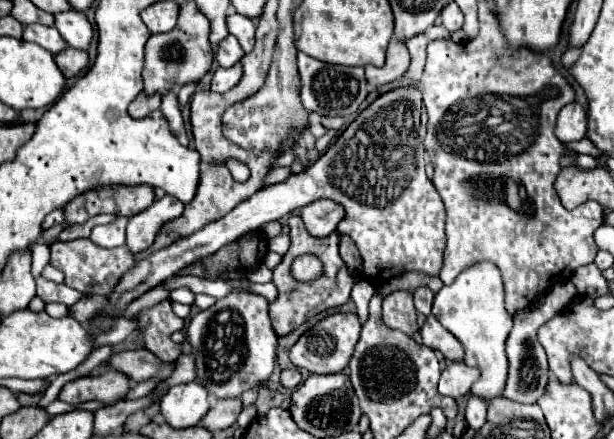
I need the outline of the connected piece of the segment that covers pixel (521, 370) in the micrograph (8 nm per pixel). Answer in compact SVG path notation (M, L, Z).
M570 280L558 282L558 286L552 286L548 290L544 304L530 306L530 308L514 314L514 328L506 340L508 378L506 378L506 392L502 392L504 398L510 398L512 402L522 402L522 404L534 404L544 394L544 388L548 382L548 360L546 360L546 352L544 352L542 344L538 342L536 332L544 322L548 322L552 316L556 316L560 310L564 310L570 304L570 300L574 300L576 296L578 296L578 290Z

